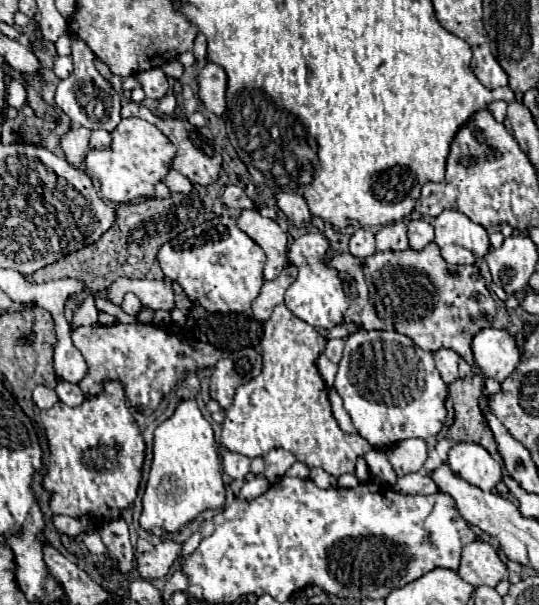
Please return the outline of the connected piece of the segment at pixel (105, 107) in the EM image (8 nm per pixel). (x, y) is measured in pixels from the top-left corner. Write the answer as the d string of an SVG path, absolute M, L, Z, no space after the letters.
M68 33L72 41L72 61L74 71L68 79L62 79L56 87L56 105L72 119L74 125L82 125L86 129L106 129L114 131L120 123L120 95L112 89L112 85L94 69L94 53L90 47L76 35Z

